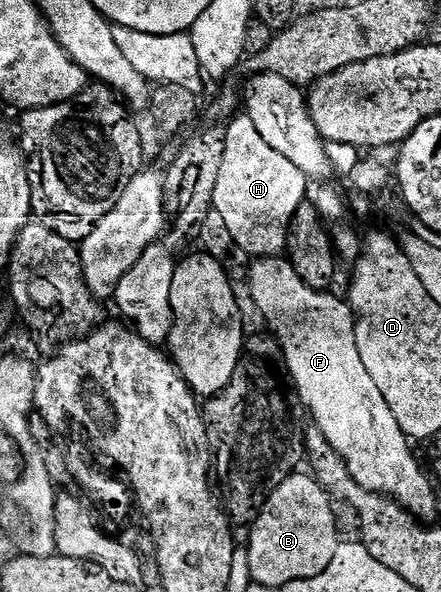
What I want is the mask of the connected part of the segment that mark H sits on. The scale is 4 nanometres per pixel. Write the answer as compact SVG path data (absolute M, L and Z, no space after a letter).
M237 114L228 121L225 128L227 147L223 149L223 166L219 169L219 182L215 182L215 198L213 208L227 221L227 227L235 237L235 242L247 250L250 258L277 258L285 252L287 234L291 226L291 218L301 204L306 203L305 184L307 177L291 158L283 158L279 150L274 150L259 134L255 122L244 114Z

